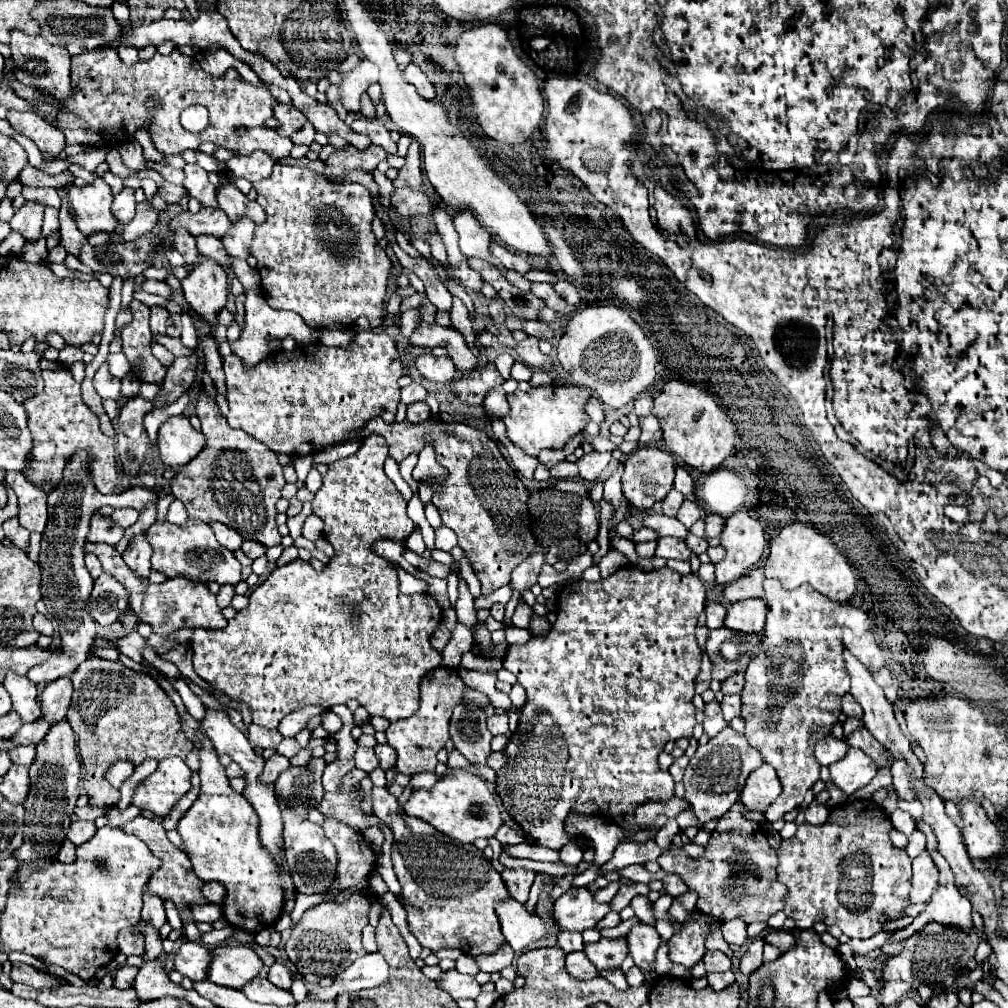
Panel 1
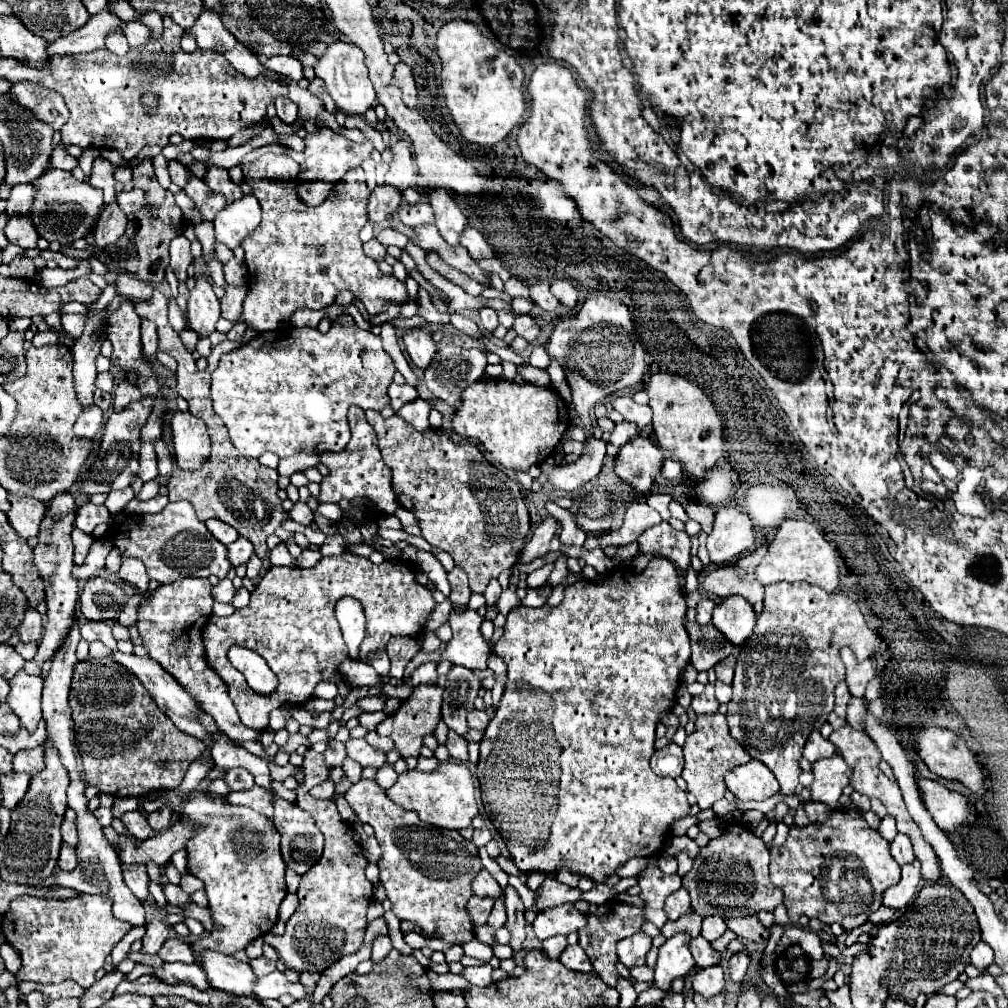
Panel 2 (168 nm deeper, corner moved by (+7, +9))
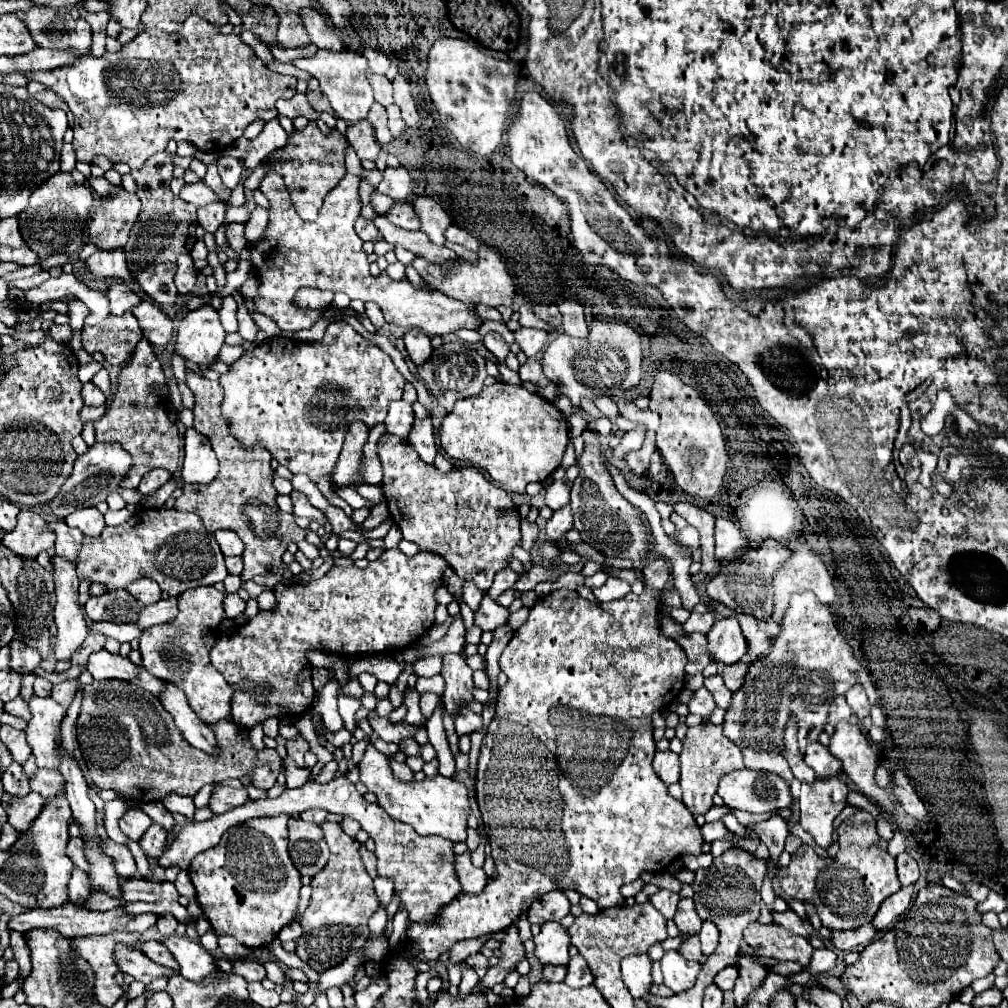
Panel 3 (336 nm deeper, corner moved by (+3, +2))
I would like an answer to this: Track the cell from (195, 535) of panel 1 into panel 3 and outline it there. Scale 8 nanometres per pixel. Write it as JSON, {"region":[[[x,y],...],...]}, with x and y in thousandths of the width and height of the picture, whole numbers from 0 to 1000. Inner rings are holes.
{"region":[[[165,504],[139,506],[119,522],[105,522],[97,534],[83,534],[75,554],[75,567],[77,573],[103,577],[107,585],[125,583],[131,575],[147,571],[169,591],[196,581],[210,581],[226,571],[222,550],[212,530],[204,530],[198,514],[190,508]]]}

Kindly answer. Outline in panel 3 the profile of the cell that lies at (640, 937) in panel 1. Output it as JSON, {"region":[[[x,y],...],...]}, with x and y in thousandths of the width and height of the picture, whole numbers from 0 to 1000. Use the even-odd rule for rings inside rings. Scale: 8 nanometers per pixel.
{"region":[[[627,946],[617,950],[617,970],[629,990],[635,990],[643,984],[647,970],[647,952],[643,946]]]}

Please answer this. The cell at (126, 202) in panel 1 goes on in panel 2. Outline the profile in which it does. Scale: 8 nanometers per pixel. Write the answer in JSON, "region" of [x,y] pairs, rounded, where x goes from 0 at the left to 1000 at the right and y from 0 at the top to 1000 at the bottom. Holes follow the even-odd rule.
{"region":[[[109,201],[101,215],[97,217],[97,223],[95,223],[95,229],[93,229],[93,243],[95,247],[103,249],[107,247],[109,243],[115,243],[117,237],[123,233],[123,227],[125,227],[125,213],[121,211],[121,207],[117,205],[117,201]]]}

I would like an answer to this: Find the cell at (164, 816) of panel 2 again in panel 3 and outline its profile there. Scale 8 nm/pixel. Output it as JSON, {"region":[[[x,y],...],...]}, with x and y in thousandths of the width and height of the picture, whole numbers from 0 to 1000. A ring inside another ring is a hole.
{"region":[[[151,817],[151,819],[145,823],[145,827],[141,829],[139,839],[143,841],[143,845],[145,845],[147,851],[157,851],[157,847],[161,847],[161,843],[163,843],[165,835],[167,835],[167,825],[165,825],[165,821]]]}

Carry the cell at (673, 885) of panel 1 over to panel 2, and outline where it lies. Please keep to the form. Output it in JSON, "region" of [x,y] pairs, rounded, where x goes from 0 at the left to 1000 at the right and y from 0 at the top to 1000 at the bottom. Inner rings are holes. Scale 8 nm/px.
{"region":[[[647,850],[645,860],[633,868],[633,878],[635,878],[635,892],[639,900],[657,902],[661,890],[677,880],[677,872],[673,868],[657,866],[651,858],[651,852]]]}

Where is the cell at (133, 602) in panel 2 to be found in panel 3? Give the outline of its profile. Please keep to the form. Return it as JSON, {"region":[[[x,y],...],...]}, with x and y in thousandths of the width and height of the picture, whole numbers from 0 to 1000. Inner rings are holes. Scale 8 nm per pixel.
{"region":[[[165,593],[165,595],[159,595],[157,599],[143,601],[139,611],[137,611],[135,621],[141,625],[141,623],[147,623],[151,619],[161,619],[161,617],[167,617],[169,613],[173,613],[173,609],[177,609],[175,593]]]}

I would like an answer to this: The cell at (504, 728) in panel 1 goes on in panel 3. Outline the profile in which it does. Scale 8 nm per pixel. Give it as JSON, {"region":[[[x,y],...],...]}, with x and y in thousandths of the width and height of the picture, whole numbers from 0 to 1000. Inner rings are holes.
{"region":[[[462,702],[462,704],[458,704],[458,708],[454,708],[450,718],[452,718],[452,728],[454,730],[466,730],[468,726],[478,722],[478,710],[468,706],[466,702]]]}

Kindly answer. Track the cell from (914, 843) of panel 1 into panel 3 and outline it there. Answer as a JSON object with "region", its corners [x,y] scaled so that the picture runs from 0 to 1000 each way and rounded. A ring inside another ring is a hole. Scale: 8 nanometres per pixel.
{"region":[[[895,845],[889,849],[889,859],[891,859],[891,873],[895,879],[907,877],[911,873],[911,869],[913,869],[911,855],[901,845]]]}

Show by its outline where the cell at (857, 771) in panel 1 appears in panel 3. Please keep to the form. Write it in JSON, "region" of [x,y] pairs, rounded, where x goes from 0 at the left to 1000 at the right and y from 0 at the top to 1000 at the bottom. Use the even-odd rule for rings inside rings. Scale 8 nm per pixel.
{"region":[[[831,768],[810,772],[806,778],[796,776],[794,817],[815,841],[825,835],[825,815],[837,804],[839,788],[841,778]]]}

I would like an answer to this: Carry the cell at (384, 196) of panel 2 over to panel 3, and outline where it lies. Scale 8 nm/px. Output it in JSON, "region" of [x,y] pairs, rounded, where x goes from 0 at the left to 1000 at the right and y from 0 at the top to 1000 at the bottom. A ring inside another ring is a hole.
{"region":[[[355,216],[355,220],[353,220],[353,228],[355,228],[355,234],[363,240],[363,238],[373,238],[375,236],[375,226],[371,224],[371,220],[369,218],[363,218],[363,216]]]}

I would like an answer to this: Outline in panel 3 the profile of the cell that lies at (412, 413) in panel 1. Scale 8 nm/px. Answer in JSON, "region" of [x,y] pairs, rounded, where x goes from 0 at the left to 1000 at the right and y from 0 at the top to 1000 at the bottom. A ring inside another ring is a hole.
{"region":[[[415,415],[409,421],[405,438],[409,438],[411,446],[417,450],[417,454],[421,454],[421,458],[429,460],[431,452],[433,452],[433,440],[431,440],[431,423],[429,423],[429,415]]]}

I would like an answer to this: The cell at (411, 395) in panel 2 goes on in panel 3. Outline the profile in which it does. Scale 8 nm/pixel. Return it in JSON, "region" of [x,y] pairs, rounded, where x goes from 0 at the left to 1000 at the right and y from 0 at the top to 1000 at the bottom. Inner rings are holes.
{"region":[[[401,397],[387,399],[387,403],[385,403],[385,413],[383,413],[383,417],[381,417],[383,427],[385,427],[387,431],[393,431],[393,433],[397,433],[399,437],[403,437],[409,419],[411,419],[411,407],[409,407],[409,403],[407,403],[405,399],[401,399]]]}

